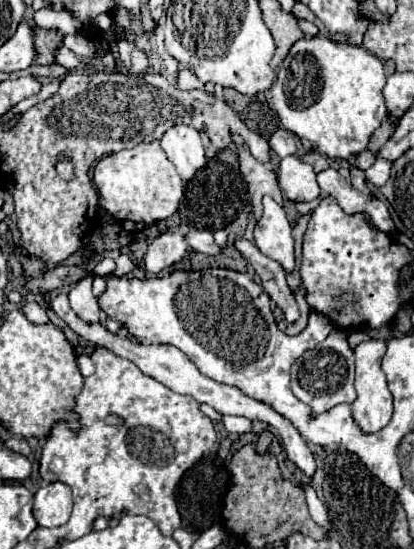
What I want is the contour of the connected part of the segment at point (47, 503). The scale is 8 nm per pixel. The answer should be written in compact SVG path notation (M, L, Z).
M52 482L36 492L33 515L44 528L58 528L68 522L72 512L70 488L62 482Z

